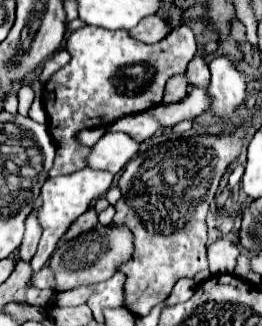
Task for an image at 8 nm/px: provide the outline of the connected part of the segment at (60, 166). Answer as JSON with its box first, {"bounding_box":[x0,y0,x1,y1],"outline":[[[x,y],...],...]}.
{"bounding_box":[44,26,196,176],"outline":[[[84,26],[76,32],[70,34],[66,42],[66,50],[70,52],[72,60],[60,68],[46,84],[44,84],[44,110],[48,114],[48,126],[50,134],[56,142],[56,160],[50,170],[50,176],[60,176],[60,174],[72,174],[82,168],[86,168],[86,156],[89,156],[91,148],[82,146],[78,138],[78,132],[84,128],[106,128],[114,120],[130,114],[140,114],[146,112],[154,106],[160,104],[162,94],[164,94],[164,84],[168,78],[182,74],[188,66],[188,62],[196,54],[196,42],[194,34],[188,26],[178,26],[174,28],[162,42],[158,44],[144,44],[140,40],[134,40],[126,30],[104,30],[96,26]]]}

